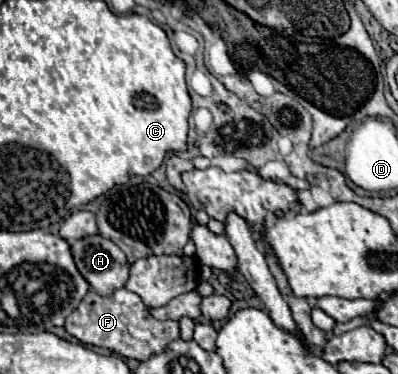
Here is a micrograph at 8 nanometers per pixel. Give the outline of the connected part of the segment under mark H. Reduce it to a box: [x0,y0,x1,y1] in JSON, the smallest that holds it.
[71,236,129,296]

